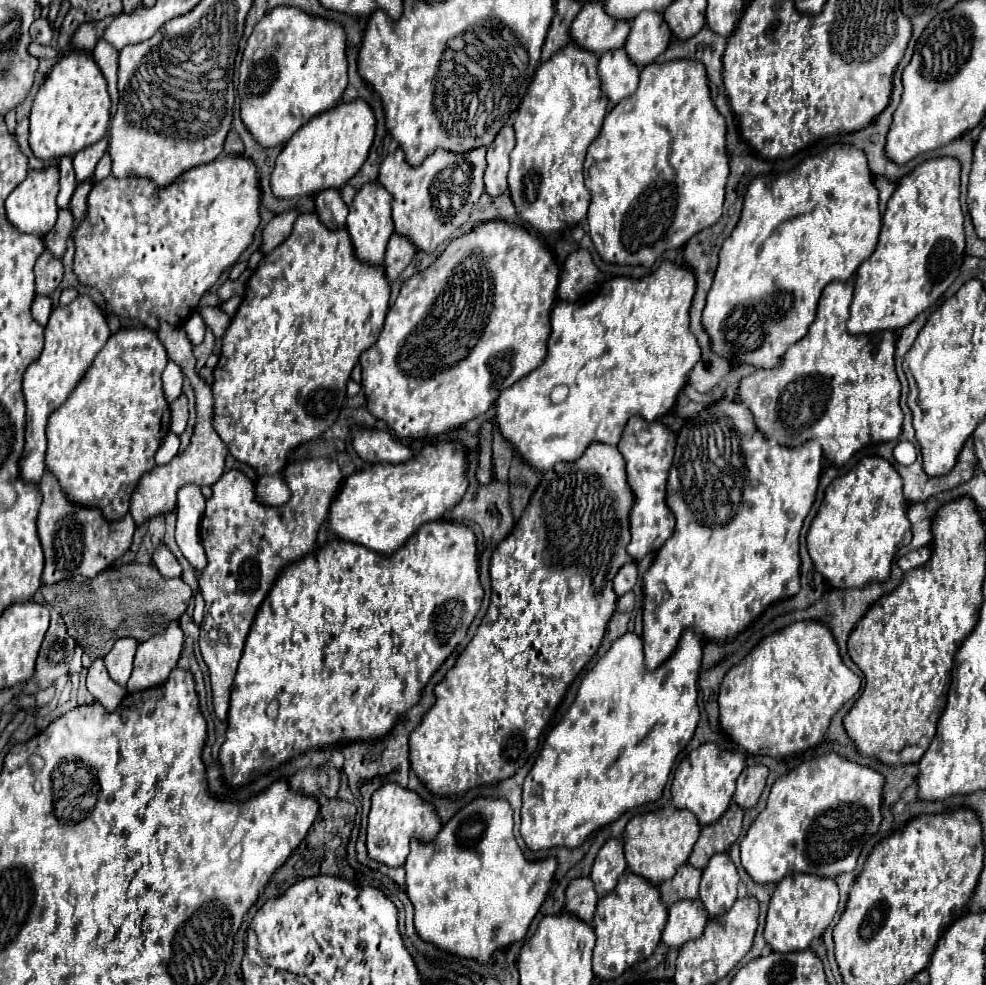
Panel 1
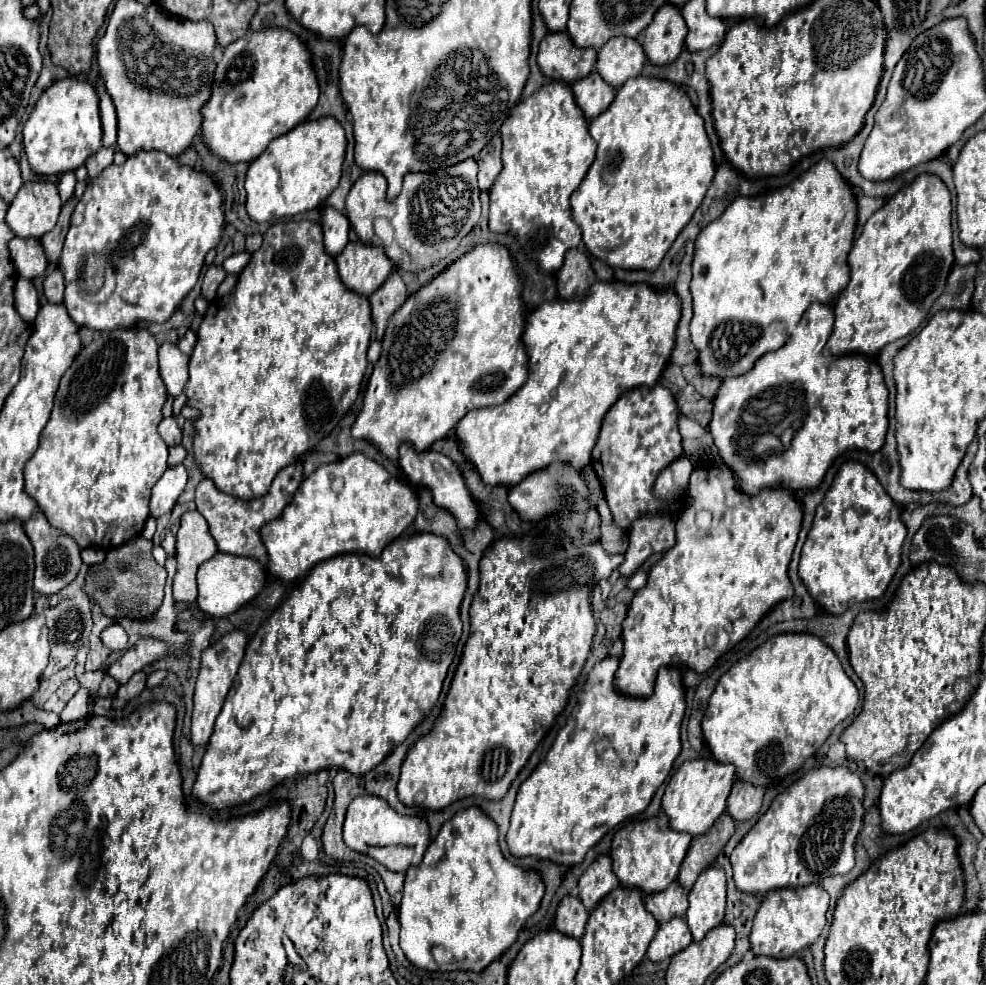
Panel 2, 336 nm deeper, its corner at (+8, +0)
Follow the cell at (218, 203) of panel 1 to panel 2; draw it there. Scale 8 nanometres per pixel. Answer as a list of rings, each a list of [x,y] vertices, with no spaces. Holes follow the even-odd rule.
[[[140,151],[128,157],[124,165],[110,165],[100,177],[88,183],[84,197],[78,201],[60,257],[60,271],[64,273],[66,283],[64,307],[68,309],[70,319],[78,327],[96,331],[132,327],[138,321],[168,321],[186,293],[196,285],[200,269],[204,265],[204,255],[218,245],[222,229],[222,195],[216,183],[200,171],[180,165],[176,159],[158,151]],[[90,251],[106,255],[112,261],[116,273],[116,289],[106,303],[90,303],[80,297],[80,267],[84,255],[88,255]]]

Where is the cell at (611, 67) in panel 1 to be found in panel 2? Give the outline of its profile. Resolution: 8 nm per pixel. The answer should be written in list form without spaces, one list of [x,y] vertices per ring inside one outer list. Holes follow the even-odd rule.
[[[592,71],[588,77],[584,77],[572,85],[572,93],[574,93],[574,101],[582,109],[586,121],[592,121],[594,117],[598,117],[602,111],[606,111],[610,107],[610,103],[614,101],[616,89],[610,87],[598,75],[598,71]]]

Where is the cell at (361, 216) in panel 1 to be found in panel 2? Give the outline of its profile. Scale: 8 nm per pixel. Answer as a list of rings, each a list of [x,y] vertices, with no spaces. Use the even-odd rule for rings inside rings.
[[[348,243],[336,257],[342,283],[358,295],[370,297],[394,271],[394,265],[382,249],[366,243]]]

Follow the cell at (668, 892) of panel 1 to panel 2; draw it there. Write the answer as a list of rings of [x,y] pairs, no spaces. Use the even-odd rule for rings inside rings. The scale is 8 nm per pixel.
[[[674,881],[668,889],[662,893],[646,895],[644,897],[646,909],[656,917],[658,923],[666,923],[674,917],[684,917],[688,909],[688,891],[680,887],[678,881]]]

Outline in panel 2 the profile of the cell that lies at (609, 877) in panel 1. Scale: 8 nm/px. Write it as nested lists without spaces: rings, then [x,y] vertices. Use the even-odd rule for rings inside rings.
[[[600,855],[580,877],[578,889],[580,899],[588,911],[592,911],[612,889],[616,889],[620,883],[614,877],[612,861],[608,855]]]

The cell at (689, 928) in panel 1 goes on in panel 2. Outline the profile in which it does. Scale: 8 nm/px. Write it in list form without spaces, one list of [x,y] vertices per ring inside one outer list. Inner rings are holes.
[[[676,917],[658,927],[646,955],[650,961],[664,961],[686,949],[690,943],[692,943],[692,935],[686,921]]]

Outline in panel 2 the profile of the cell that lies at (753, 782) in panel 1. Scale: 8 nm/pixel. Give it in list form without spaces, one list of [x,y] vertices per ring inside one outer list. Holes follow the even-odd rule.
[[[738,779],[728,797],[730,817],[734,817],[736,821],[752,819],[762,807],[762,795],[764,795],[762,787],[754,787],[754,785]]]

